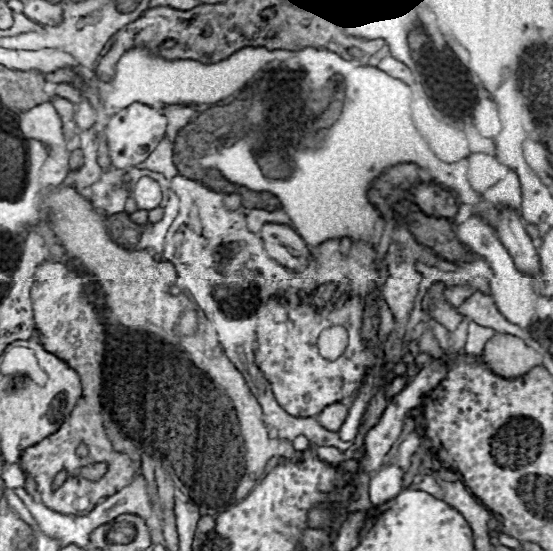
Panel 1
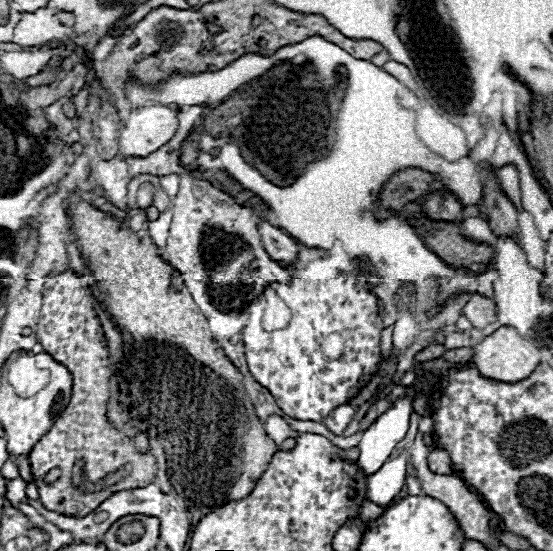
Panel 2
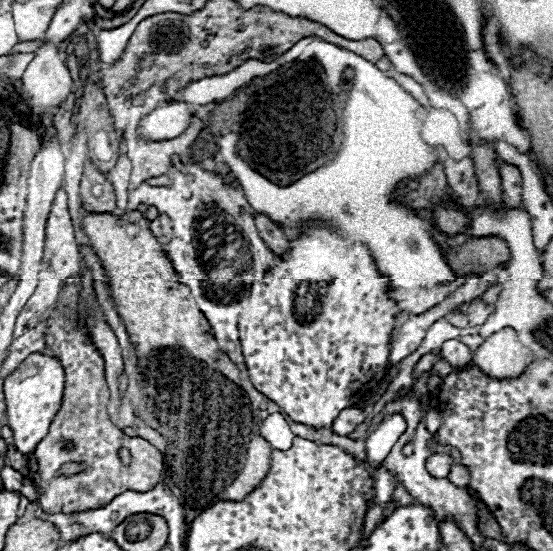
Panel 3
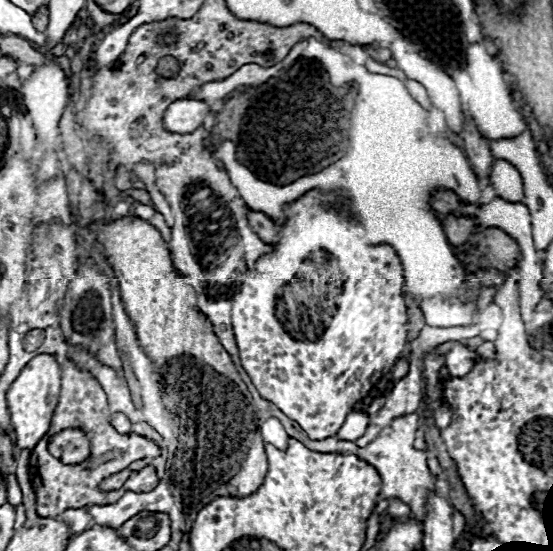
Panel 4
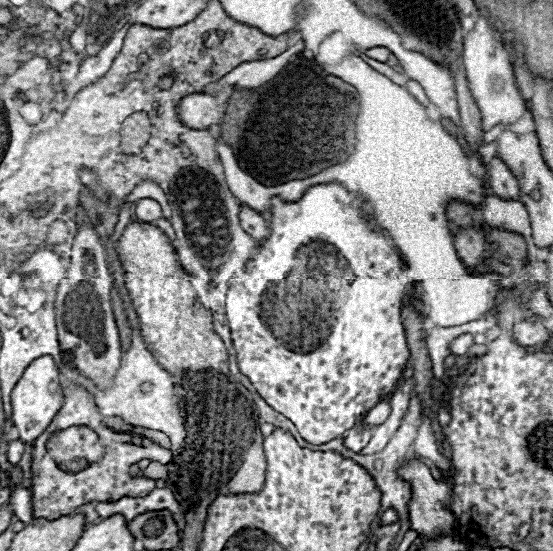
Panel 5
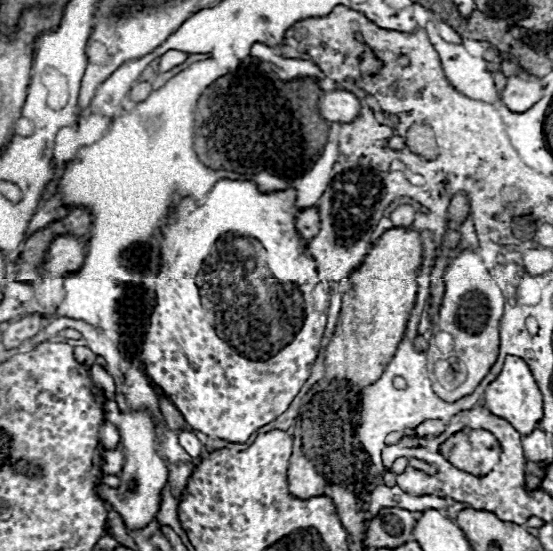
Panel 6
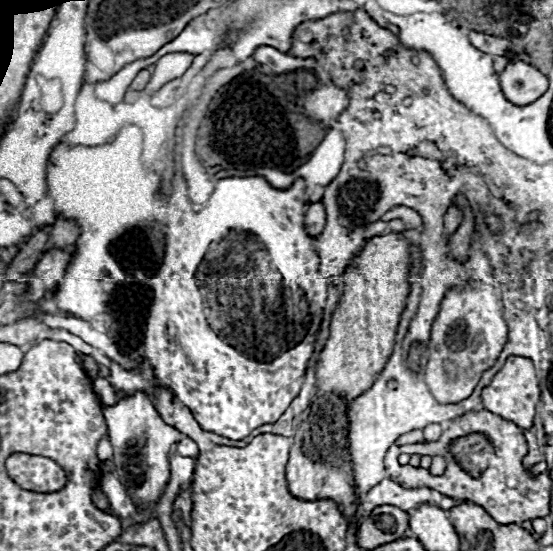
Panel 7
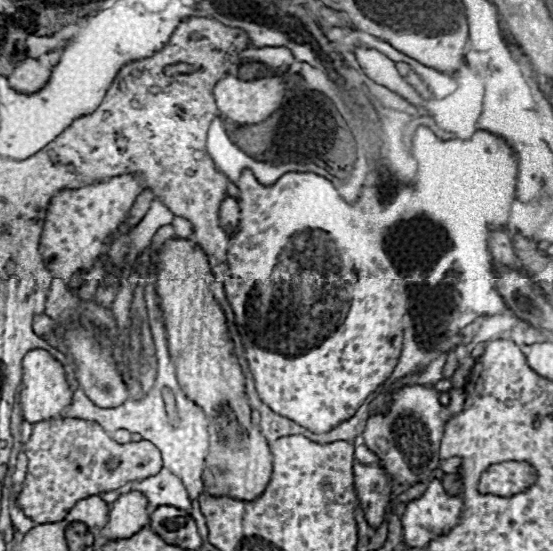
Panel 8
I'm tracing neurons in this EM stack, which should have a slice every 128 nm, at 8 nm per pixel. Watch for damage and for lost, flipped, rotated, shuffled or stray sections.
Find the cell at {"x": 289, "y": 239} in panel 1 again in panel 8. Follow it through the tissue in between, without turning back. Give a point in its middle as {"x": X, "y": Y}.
{"x": 229, "y": 214}

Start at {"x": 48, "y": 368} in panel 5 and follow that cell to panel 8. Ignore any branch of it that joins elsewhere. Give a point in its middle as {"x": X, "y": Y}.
{"x": 45, "y": 394}

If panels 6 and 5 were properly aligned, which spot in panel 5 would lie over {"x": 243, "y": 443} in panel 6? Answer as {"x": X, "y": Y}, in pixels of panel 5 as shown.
{"x": 309, "y": 443}

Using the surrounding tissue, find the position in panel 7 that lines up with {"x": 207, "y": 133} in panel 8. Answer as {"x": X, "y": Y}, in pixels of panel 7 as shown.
{"x": 345, "y": 133}

